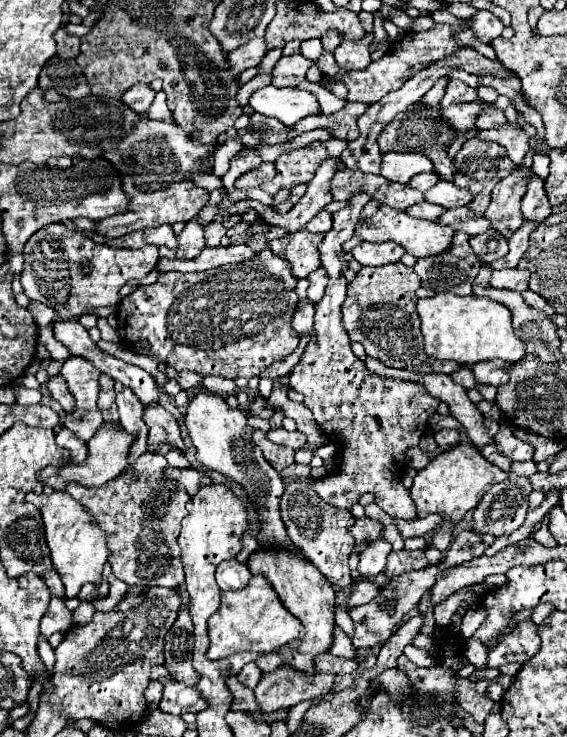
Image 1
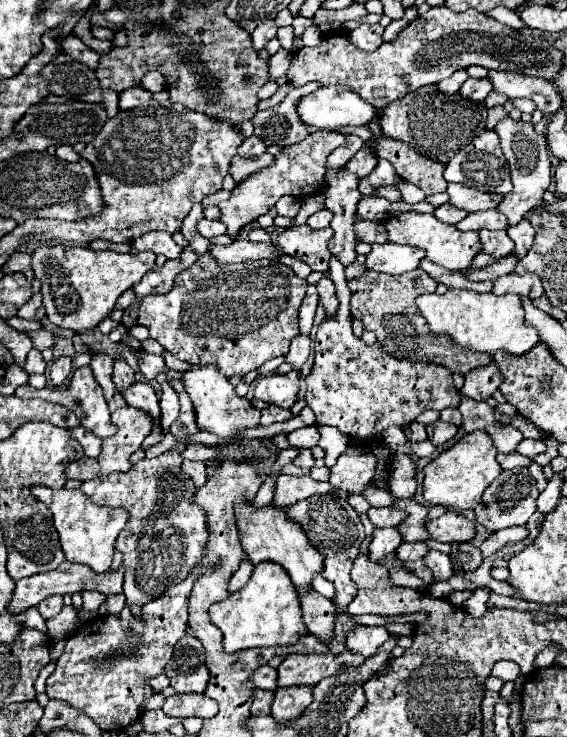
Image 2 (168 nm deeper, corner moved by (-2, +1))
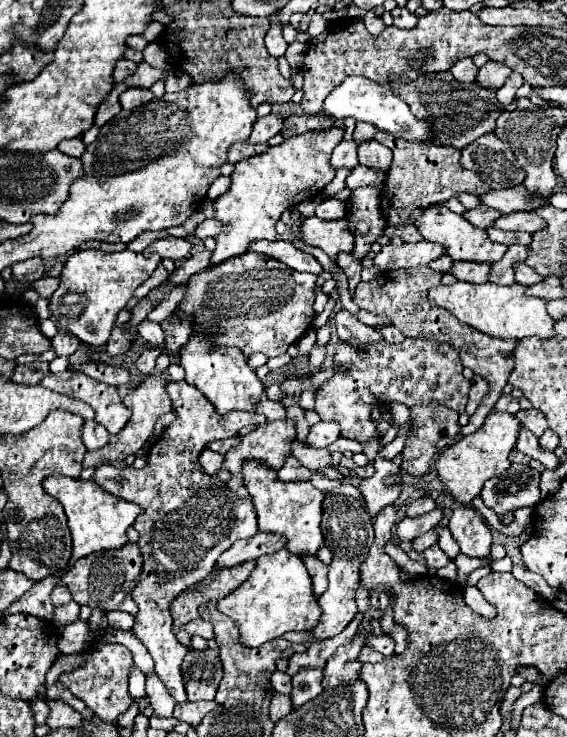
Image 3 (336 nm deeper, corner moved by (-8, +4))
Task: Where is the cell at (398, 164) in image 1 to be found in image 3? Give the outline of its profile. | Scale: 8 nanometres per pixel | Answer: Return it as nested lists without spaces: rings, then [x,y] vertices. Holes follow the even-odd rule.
[[[357,165],[351,175],[347,177],[347,187],[349,189],[357,189],[357,187],[375,187],[375,189],[383,189],[383,181],[385,181],[387,173],[379,173],[379,169],[367,169],[363,165]]]

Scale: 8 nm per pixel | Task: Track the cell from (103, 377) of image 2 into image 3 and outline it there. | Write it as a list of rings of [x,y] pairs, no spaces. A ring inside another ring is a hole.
[[[115,327],[105,345],[105,351],[111,357],[117,357],[117,355],[123,355],[123,351],[129,351],[129,347],[131,347],[131,339],[123,337],[123,327]]]

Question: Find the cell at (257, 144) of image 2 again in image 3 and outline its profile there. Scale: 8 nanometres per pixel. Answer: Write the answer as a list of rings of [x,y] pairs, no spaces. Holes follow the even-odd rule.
[[[267,115],[267,117],[259,117],[253,125],[253,133],[251,133],[251,143],[267,143],[273,135],[277,135],[281,131],[281,115]]]

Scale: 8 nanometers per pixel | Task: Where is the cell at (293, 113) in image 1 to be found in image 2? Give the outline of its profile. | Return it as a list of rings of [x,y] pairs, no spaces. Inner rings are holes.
[[[329,86],[329,88],[317,88],[315,92],[303,96],[297,104],[297,112],[301,120],[319,130],[335,130],[343,126],[367,126],[373,120],[381,120],[383,114],[373,108],[369,102],[365,102],[357,92],[353,92],[349,86]]]

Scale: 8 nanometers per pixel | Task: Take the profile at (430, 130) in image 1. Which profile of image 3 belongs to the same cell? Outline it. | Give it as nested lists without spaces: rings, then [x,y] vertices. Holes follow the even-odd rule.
[[[449,71],[443,73],[427,73],[419,79],[395,87],[393,93],[397,97],[403,97],[407,101],[411,113],[419,117],[421,121],[427,121],[431,129],[431,143],[463,149],[483,133],[489,133],[495,129],[495,121],[499,113],[503,111],[501,103],[495,99],[493,89],[483,89],[477,83],[459,83],[453,79]]]

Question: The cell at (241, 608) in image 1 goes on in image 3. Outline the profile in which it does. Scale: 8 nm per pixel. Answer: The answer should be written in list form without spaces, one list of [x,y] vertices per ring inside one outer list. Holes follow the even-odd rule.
[[[285,549],[259,557],[249,579],[221,599],[217,609],[235,621],[239,627],[239,643],[245,647],[259,647],[271,639],[283,637],[289,631],[311,631],[321,617],[303,559],[287,553]]]

